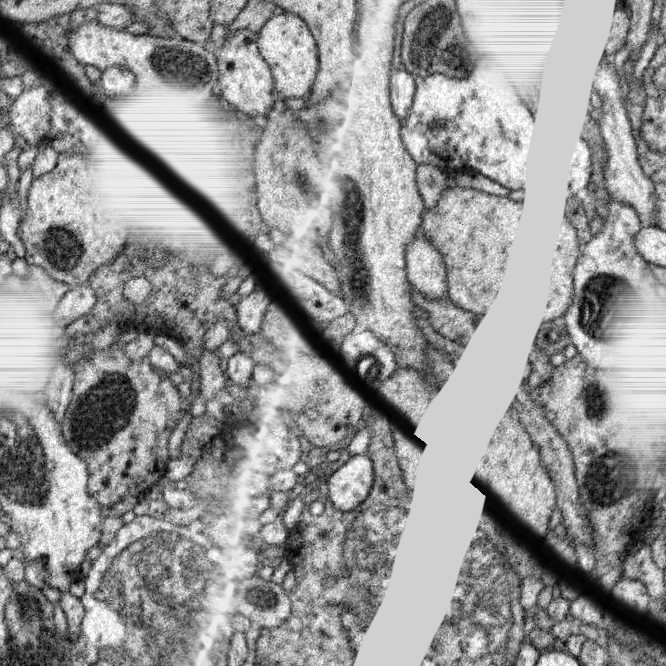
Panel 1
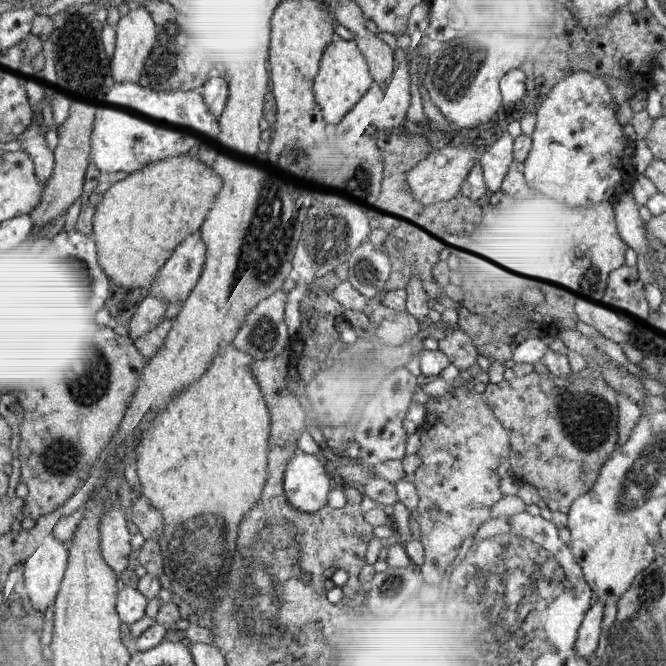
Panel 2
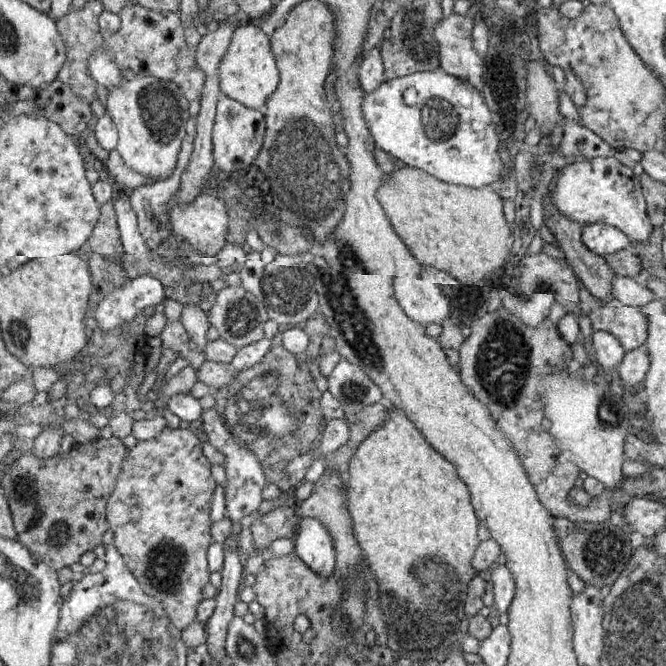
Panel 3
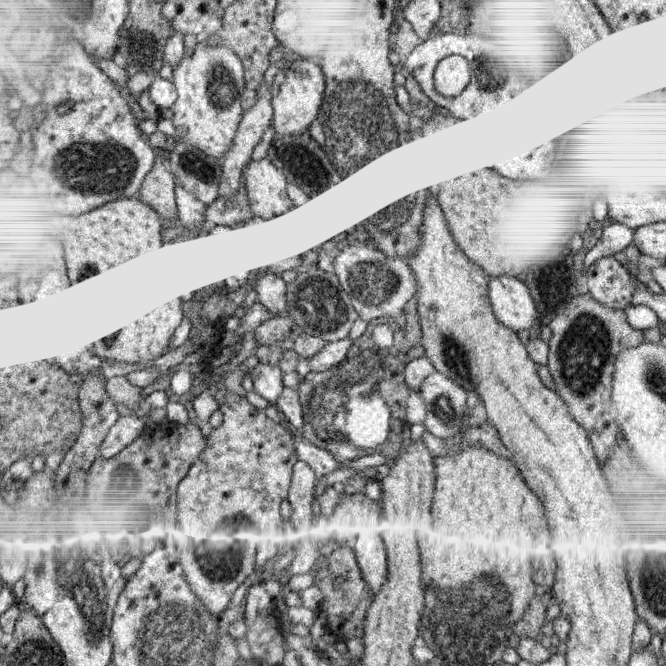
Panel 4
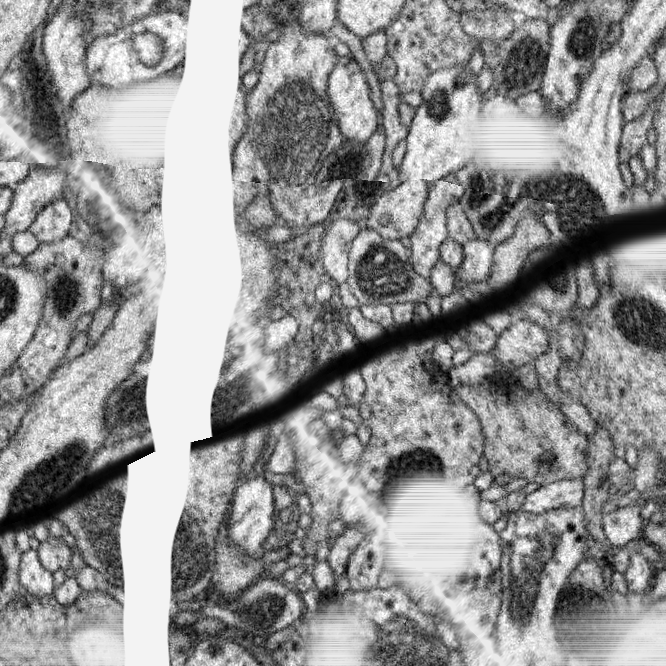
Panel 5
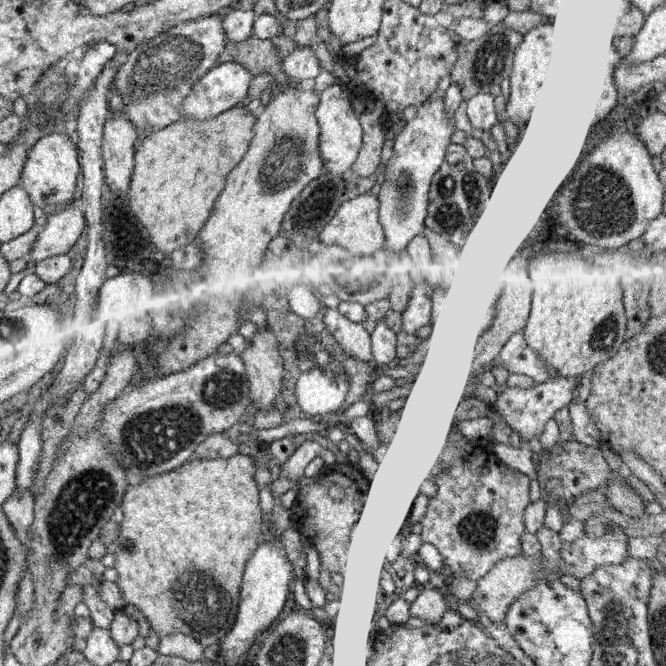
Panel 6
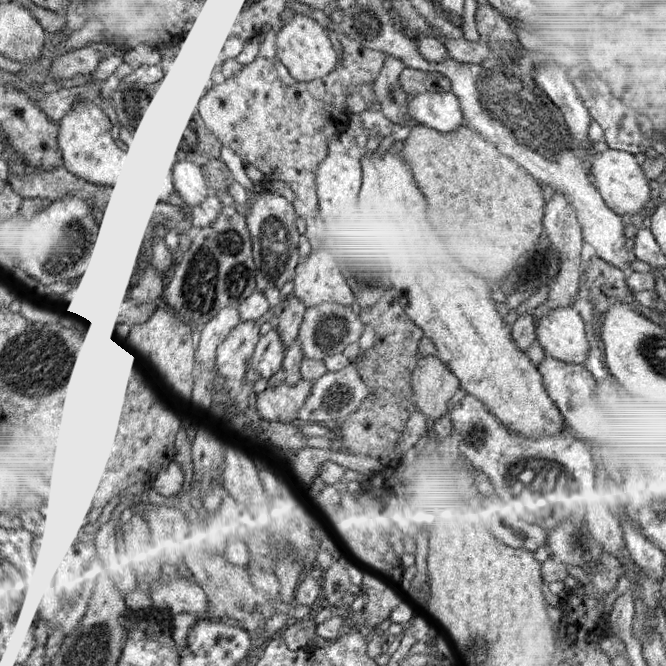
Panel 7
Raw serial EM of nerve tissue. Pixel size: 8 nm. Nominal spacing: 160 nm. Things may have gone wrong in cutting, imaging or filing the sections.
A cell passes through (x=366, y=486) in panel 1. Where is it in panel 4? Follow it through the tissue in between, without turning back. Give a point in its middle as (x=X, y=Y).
(x=370, y=551)

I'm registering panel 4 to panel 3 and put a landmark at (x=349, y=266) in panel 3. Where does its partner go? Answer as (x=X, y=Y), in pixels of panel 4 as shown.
(x=414, y=265)

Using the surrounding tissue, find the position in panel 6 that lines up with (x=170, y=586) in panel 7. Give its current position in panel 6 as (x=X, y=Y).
(x=588, y=564)

